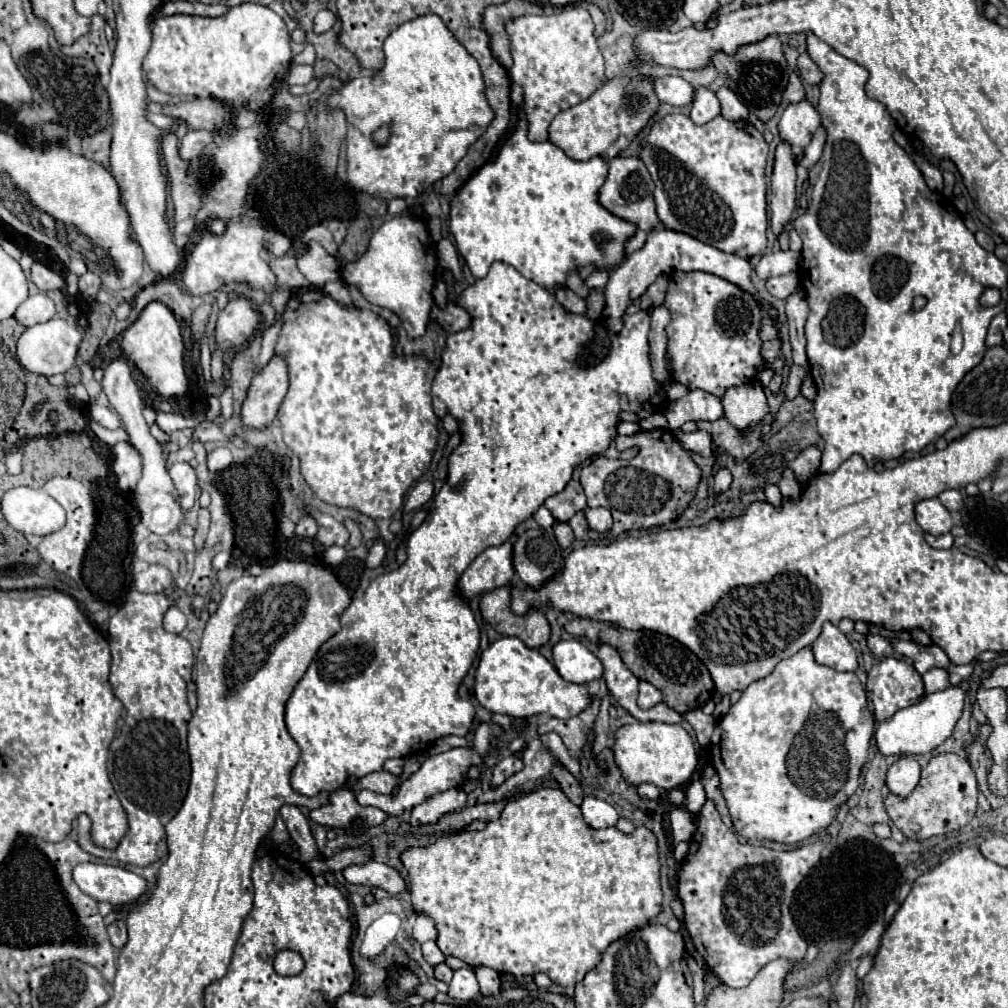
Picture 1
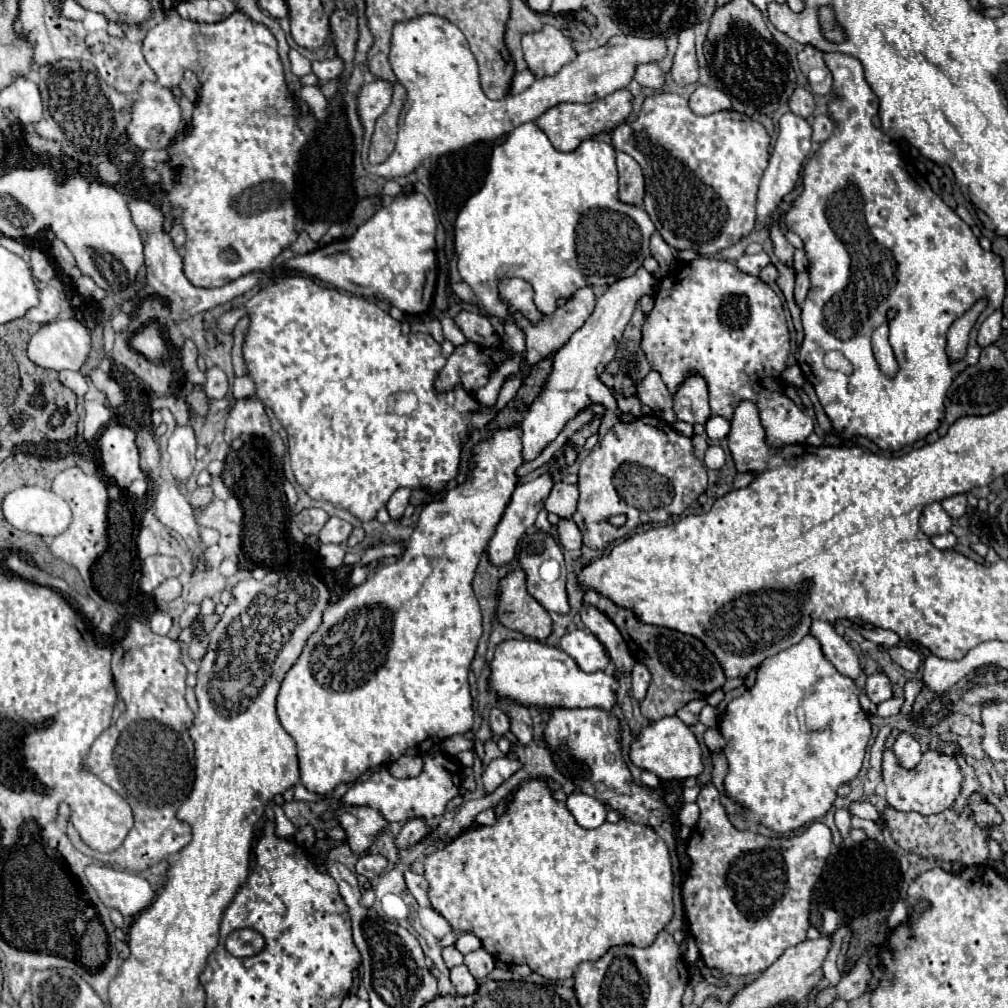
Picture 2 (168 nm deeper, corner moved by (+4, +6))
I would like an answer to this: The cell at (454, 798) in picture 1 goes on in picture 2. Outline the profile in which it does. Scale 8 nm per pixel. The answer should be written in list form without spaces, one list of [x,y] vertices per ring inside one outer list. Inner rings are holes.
[[[414,818],[414,820],[408,820],[404,824],[404,828],[400,830],[400,834],[396,836],[396,848],[398,850],[404,850],[412,844],[418,844],[420,840],[424,840],[424,836],[428,834],[428,828],[424,824],[422,818]]]

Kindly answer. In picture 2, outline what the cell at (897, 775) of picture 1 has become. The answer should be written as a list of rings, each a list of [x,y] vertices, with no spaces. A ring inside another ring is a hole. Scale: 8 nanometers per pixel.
[[[900,732],[900,736],[896,738],[892,750],[894,750],[896,758],[900,760],[900,764],[902,764],[904,768],[908,768],[908,770],[910,770],[912,766],[916,766],[916,764],[920,762],[920,758],[922,758],[920,742],[918,742],[912,734],[908,734],[908,732]]]

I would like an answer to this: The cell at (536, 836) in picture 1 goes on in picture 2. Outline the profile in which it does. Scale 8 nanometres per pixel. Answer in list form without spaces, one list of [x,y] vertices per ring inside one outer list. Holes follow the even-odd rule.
[[[530,780],[530,782],[522,784],[520,790],[514,794],[512,802],[508,804],[506,814],[502,818],[498,818],[498,822],[494,826],[474,826],[474,828],[466,830],[464,834],[460,834],[458,838],[448,842],[444,848],[426,856],[424,868],[426,868],[424,876],[430,884],[430,892],[428,892],[430,902],[434,906],[434,910],[438,910],[450,922],[450,926],[458,932],[458,936],[472,932],[482,940],[482,948],[488,950],[488,954],[492,954],[496,960],[510,964],[510,966],[512,964],[528,964],[532,968],[532,972],[536,972],[548,980],[564,980],[564,978],[574,976],[580,962],[586,962],[586,960],[594,962],[594,960],[602,958],[612,946],[622,946],[622,944],[632,944],[638,948],[650,946],[656,940],[656,934],[662,932],[674,916],[674,904],[672,904],[674,874],[672,874],[670,852],[668,852],[666,842],[656,834],[656,830],[650,826],[640,826],[640,824],[626,822],[626,820],[620,820],[616,824],[604,822],[602,826],[598,826],[594,830],[580,828],[576,824],[576,820],[572,818],[572,814],[568,812],[568,808],[564,806],[564,802],[556,802],[552,798],[552,790],[542,780]]]

